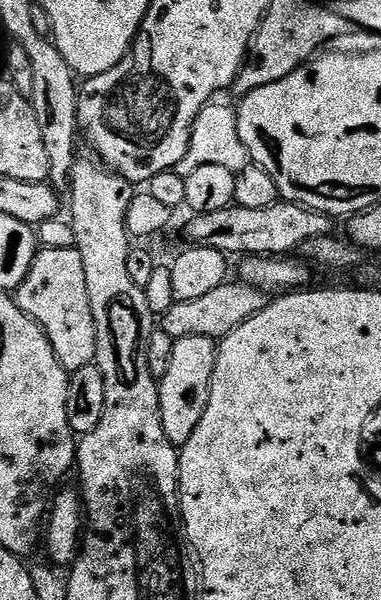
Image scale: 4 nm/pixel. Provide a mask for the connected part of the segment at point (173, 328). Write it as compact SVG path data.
M236 279L231 283L214 287L214 291L202 295L202 299L186 299L174 302L170 311L166 311L159 318L158 325L174 341L190 339L190 335L223 339L238 327L242 327L242 323L254 319L254 315L258 315L267 307L269 300L269 294L263 293L258 287L244 285L239 279Z

